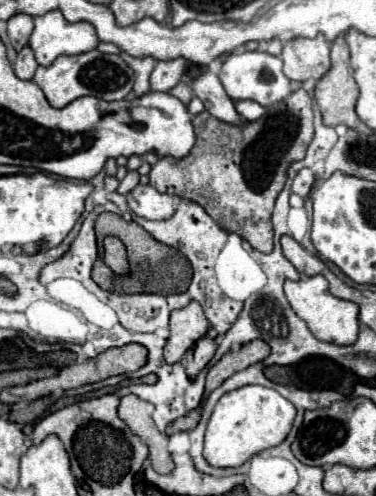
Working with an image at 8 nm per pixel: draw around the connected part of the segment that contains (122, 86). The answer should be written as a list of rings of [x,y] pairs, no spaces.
[[[90,50],[84,54],[76,54],[76,56],[60,56],[48,68],[38,66],[34,74],[34,82],[44,92],[50,106],[64,108],[82,96],[94,96],[100,100],[122,100],[132,90],[134,72],[120,56]]]

